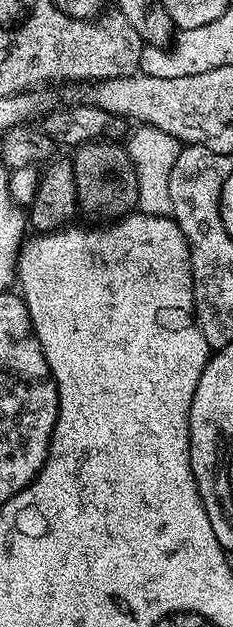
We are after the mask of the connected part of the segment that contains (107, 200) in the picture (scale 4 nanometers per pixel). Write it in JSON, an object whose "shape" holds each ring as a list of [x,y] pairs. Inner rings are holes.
{"shape":[[[93,140],[75,147],[71,151],[70,161],[74,180],[76,181],[76,201],[79,209],[84,210],[92,218],[97,218],[97,223],[104,224],[109,220],[119,220],[137,209],[139,200],[138,176],[135,166],[131,162],[127,149],[116,140]]]}

